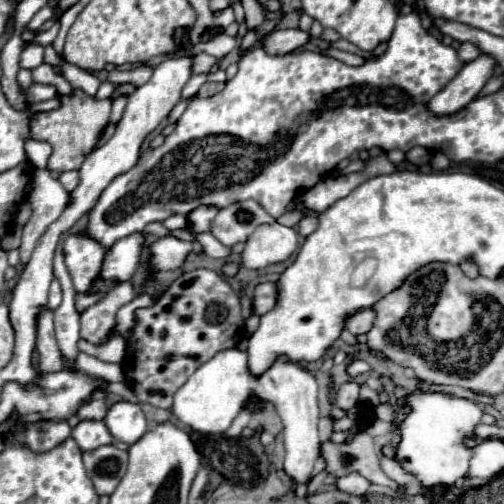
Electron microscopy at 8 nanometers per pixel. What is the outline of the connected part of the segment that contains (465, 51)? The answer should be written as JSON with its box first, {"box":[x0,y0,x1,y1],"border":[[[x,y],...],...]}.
{"box":[458,43,480,63],"border":[[[462,43],[460,49],[458,49],[458,57],[460,57],[464,63],[476,59],[478,55],[480,55],[480,51],[478,51],[478,47],[474,47],[472,43]]]}

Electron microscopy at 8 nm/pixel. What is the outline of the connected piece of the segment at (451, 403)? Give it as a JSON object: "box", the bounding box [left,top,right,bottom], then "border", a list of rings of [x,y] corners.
{"box":[396,393,484,489],"border":[[[410,393],[404,405],[408,407],[408,413],[396,425],[400,431],[396,461],[404,467],[404,471],[414,475],[414,479],[426,489],[440,485],[452,487],[458,479],[468,479],[474,447],[468,447],[466,441],[480,441],[474,431],[484,415],[482,405],[446,393]]]}

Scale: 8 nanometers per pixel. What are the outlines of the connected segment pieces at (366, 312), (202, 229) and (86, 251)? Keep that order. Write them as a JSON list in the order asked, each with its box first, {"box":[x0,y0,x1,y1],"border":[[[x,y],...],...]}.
[{"box":[346,307,374,335],"border":[[[364,307],[364,309],[358,309],[356,313],[346,317],[346,329],[352,335],[360,335],[360,333],[366,333],[372,327],[372,321],[374,321],[374,311]]]},{"box":[186,205,218,235],"border":[[[200,205],[200,207],[196,207],[194,211],[190,211],[186,215],[186,219],[188,219],[186,231],[192,233],[192,235],[208,233],[210,231],[210,225],[212,225],[212,221],[214,221],[216,215],[218,215],[218,209],[212,207],[212,205]]]},{"box":[64,233,106,293],"border":[[[84,233],[66,237],[64,241],[66,267],[70,271],[74,289],[78,293],[88,291],[90,283],[98,277],[98,267],[102,265],[104,253],[106,253],[106,247],[102,247],[98,241],[90,239]]]}]

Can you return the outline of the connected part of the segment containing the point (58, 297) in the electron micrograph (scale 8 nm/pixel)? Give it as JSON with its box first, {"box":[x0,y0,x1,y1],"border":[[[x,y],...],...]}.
{"box":[48,277,62,311],"border":[[[54,277],[52,285],[50,285],[50,295],[48,295],[48,307],[54,311],[58,305],[62,303],[62,289],[60,289],[60,281]]]}

